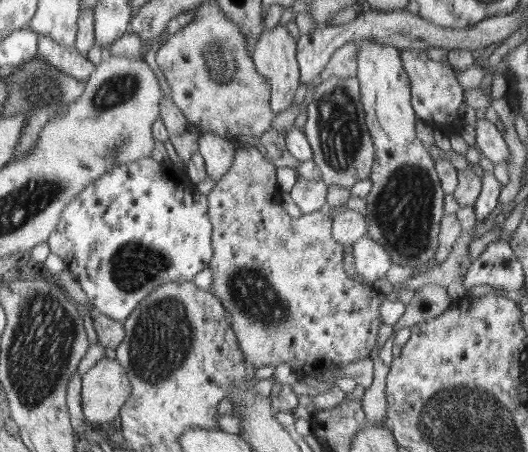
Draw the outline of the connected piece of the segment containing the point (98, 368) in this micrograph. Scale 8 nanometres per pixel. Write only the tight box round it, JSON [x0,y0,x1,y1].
[81,356,130,422]

